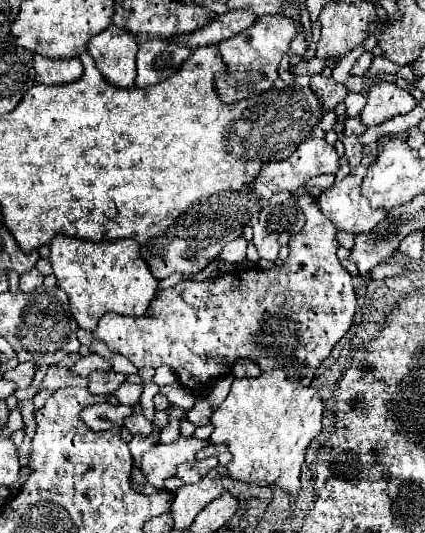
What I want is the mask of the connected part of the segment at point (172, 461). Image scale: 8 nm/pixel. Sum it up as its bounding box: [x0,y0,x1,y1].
[141,437,209,487]

